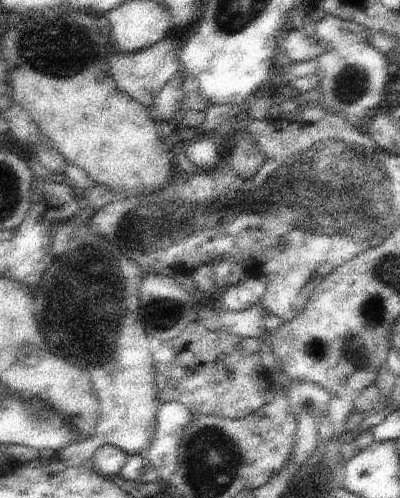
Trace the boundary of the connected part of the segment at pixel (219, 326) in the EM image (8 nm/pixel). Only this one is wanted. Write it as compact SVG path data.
M261 302L241 311L214 310L210 306L200 306L197 316L202 320L202 324L212 332L224 330L240 338L267 337L270 332L264 327L264 319L271 315Z

